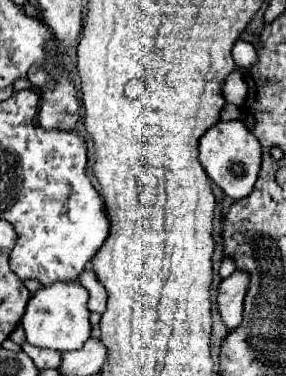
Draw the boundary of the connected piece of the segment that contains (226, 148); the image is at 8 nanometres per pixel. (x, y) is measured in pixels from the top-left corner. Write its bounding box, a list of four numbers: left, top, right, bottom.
[200,120,262,200]

